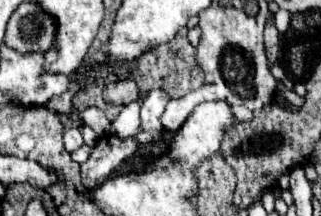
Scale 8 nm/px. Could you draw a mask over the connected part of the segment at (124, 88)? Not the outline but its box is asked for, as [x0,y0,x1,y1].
[104,79,140,105]

